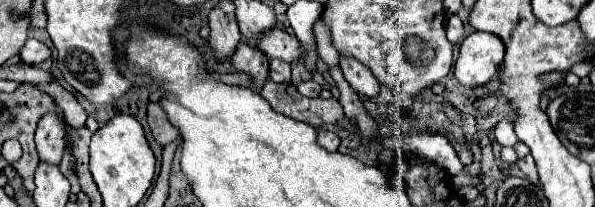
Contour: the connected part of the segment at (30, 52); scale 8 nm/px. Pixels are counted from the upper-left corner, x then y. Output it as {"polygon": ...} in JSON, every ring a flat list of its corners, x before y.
{"polygon":[[28,37,26,45,20,49,20,57,26,63,36,63,38,65,38,63,50,59,50,49,42,41,38,41,34,37]]}

